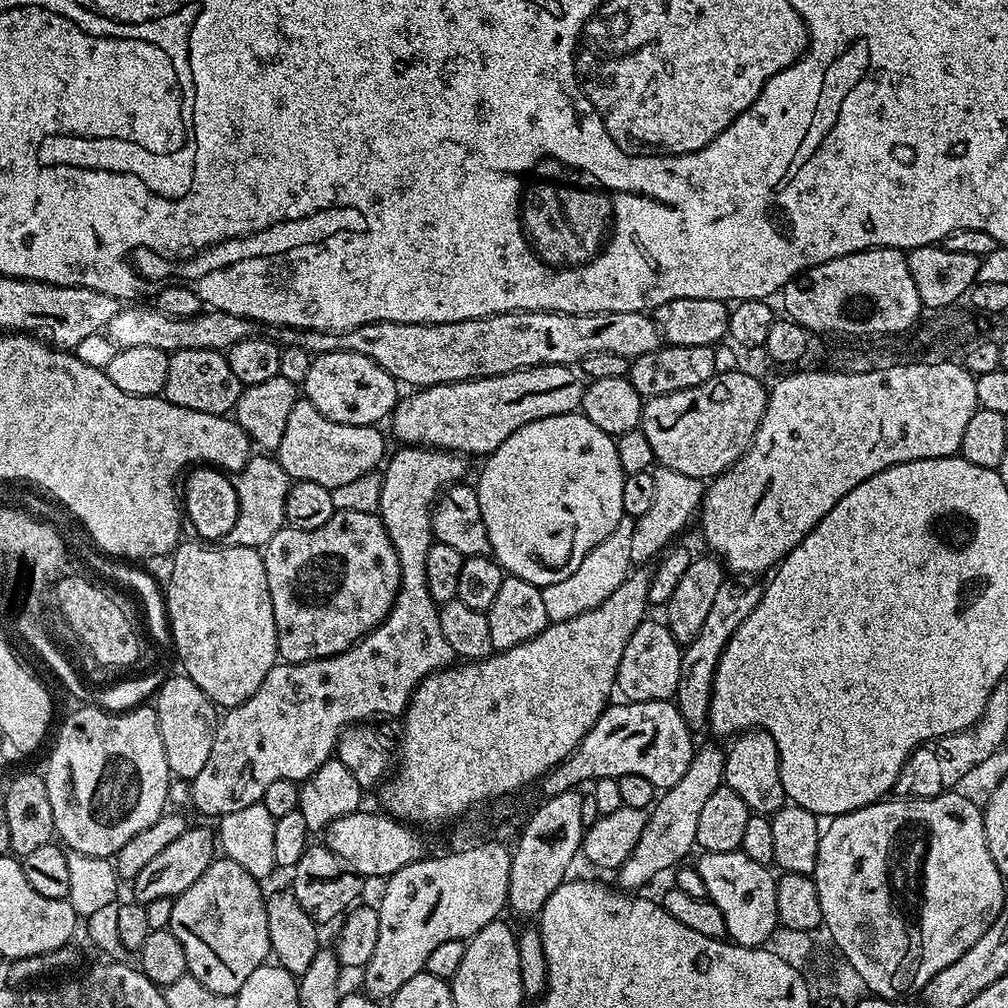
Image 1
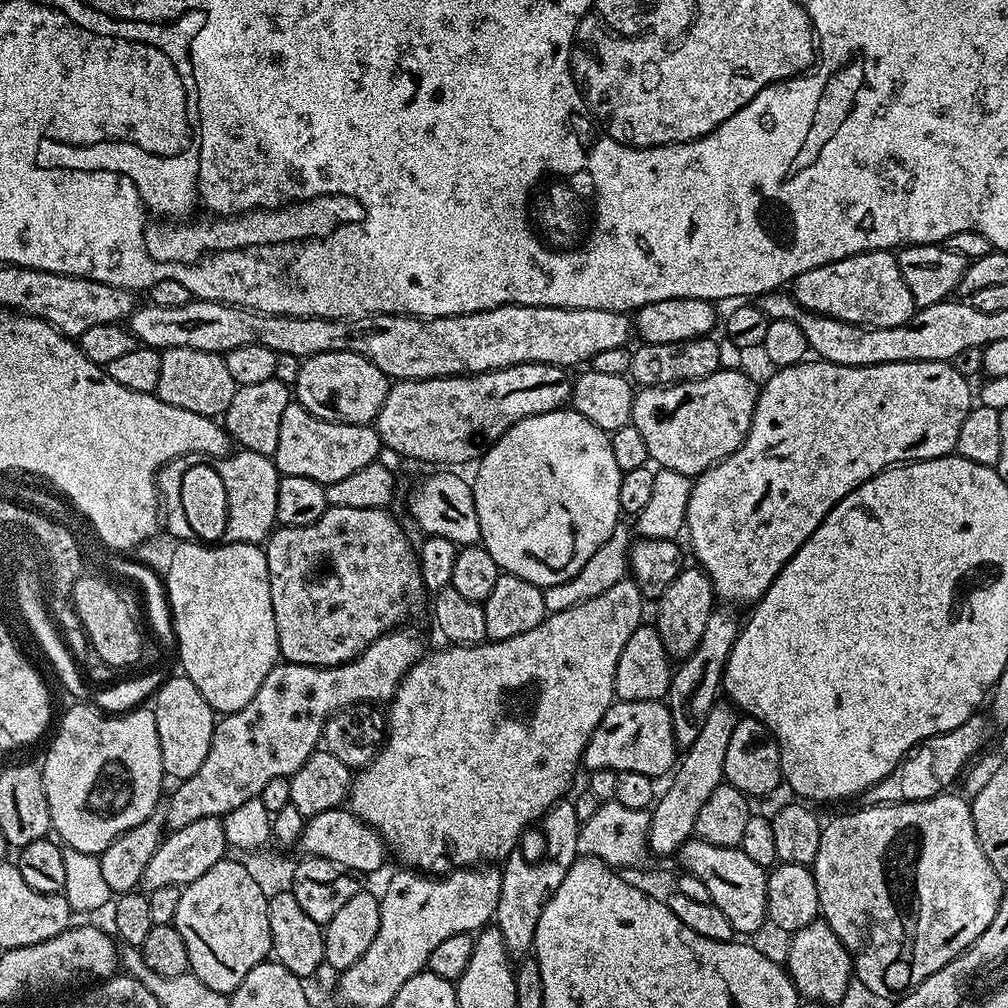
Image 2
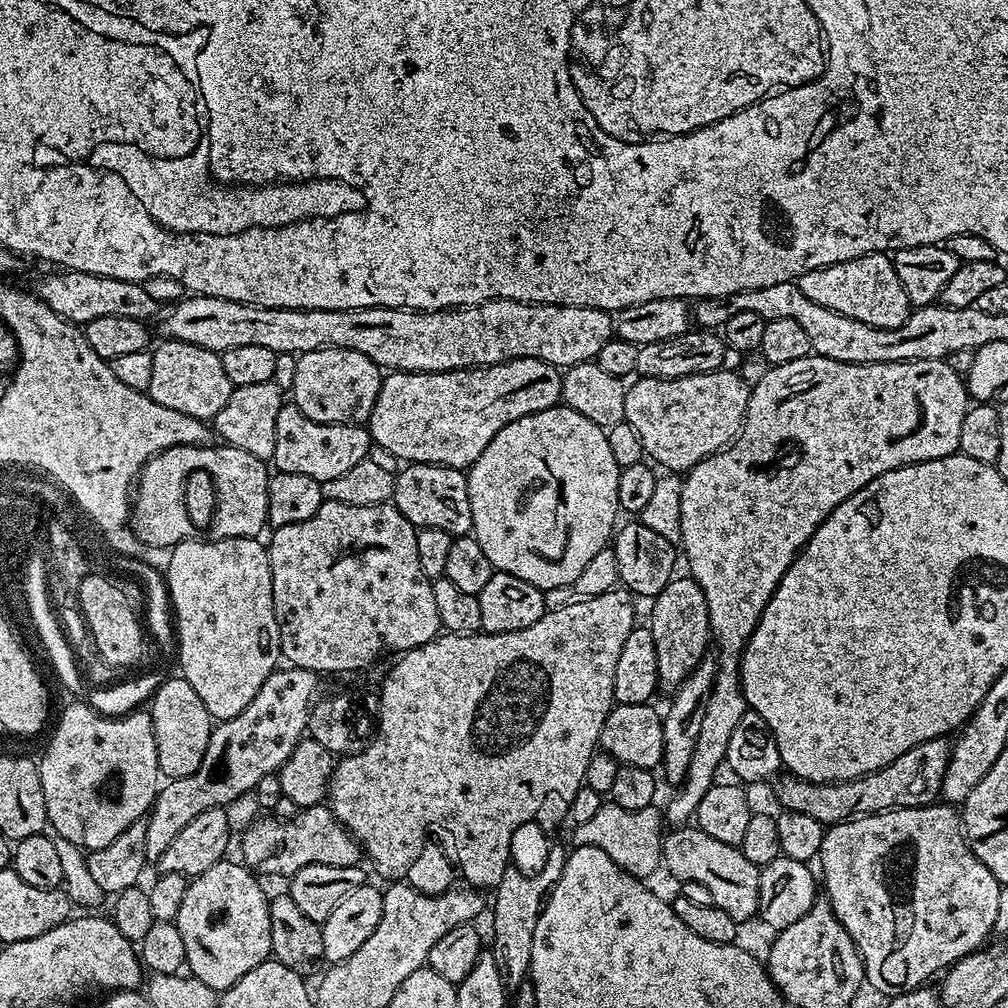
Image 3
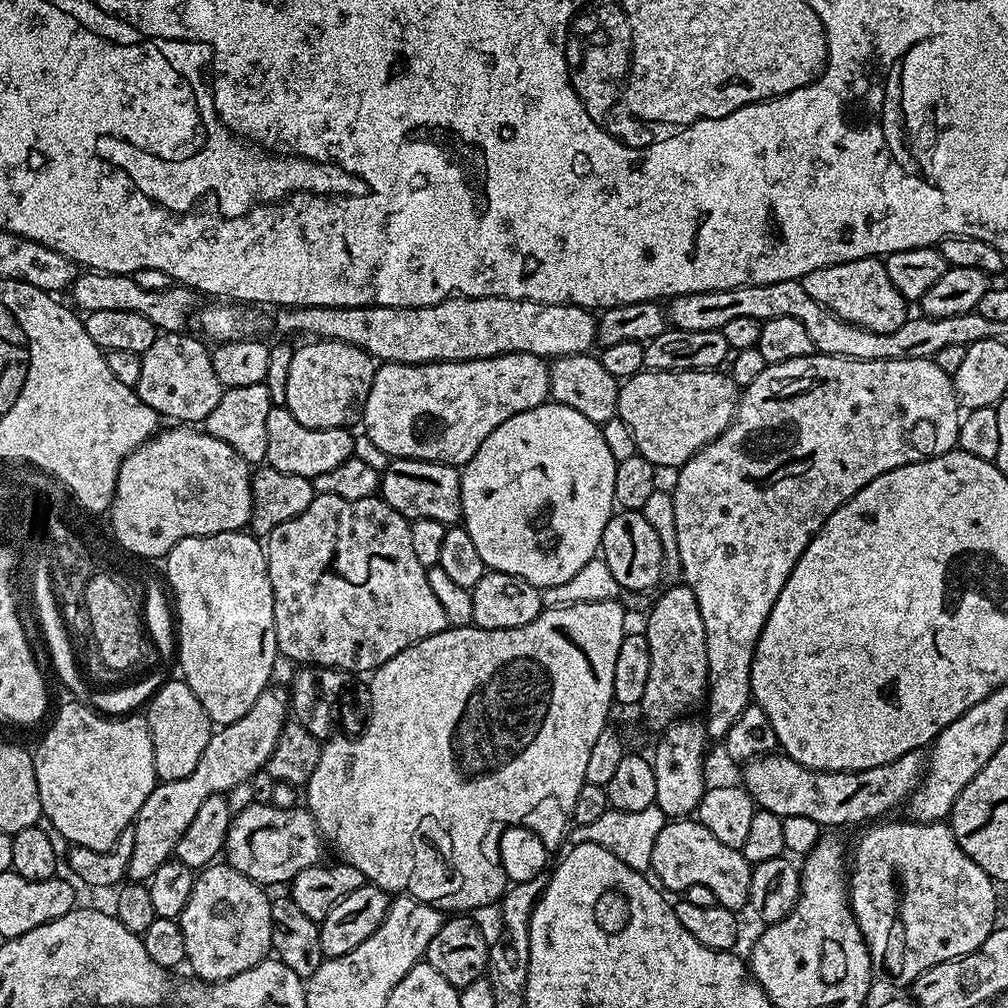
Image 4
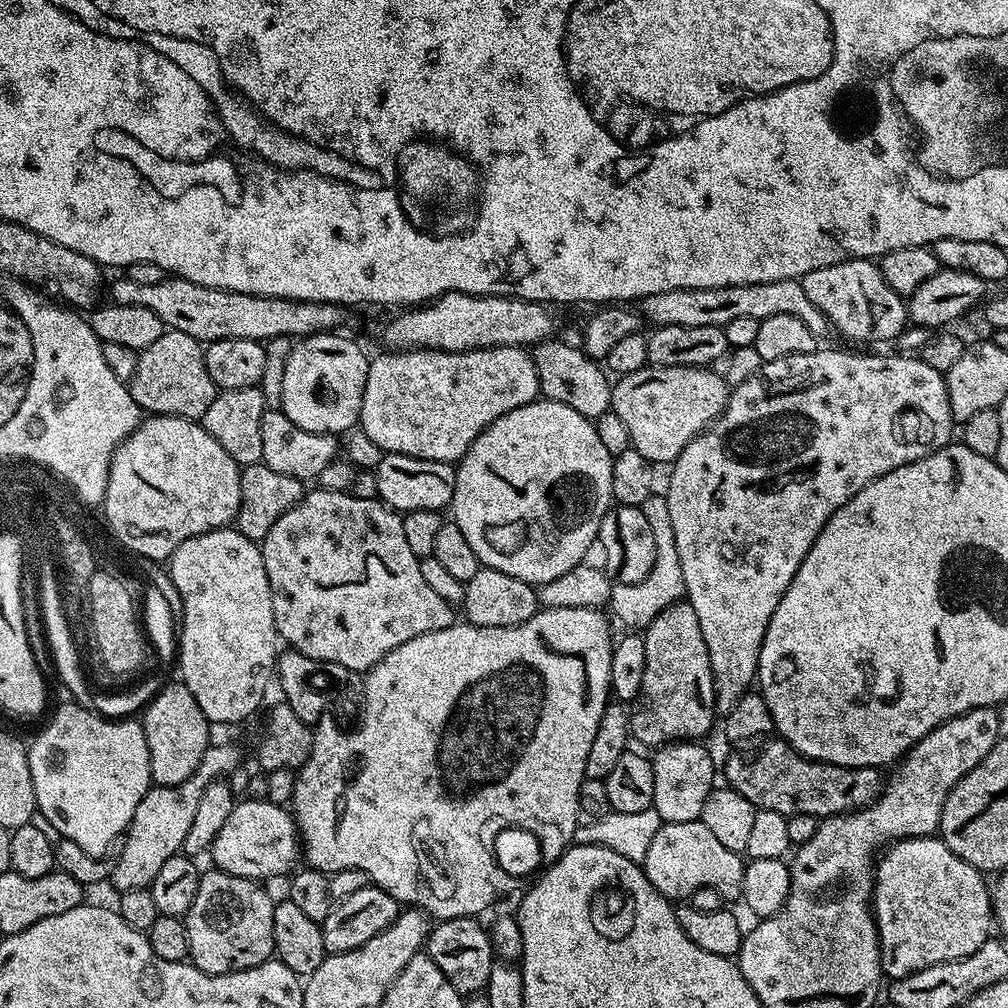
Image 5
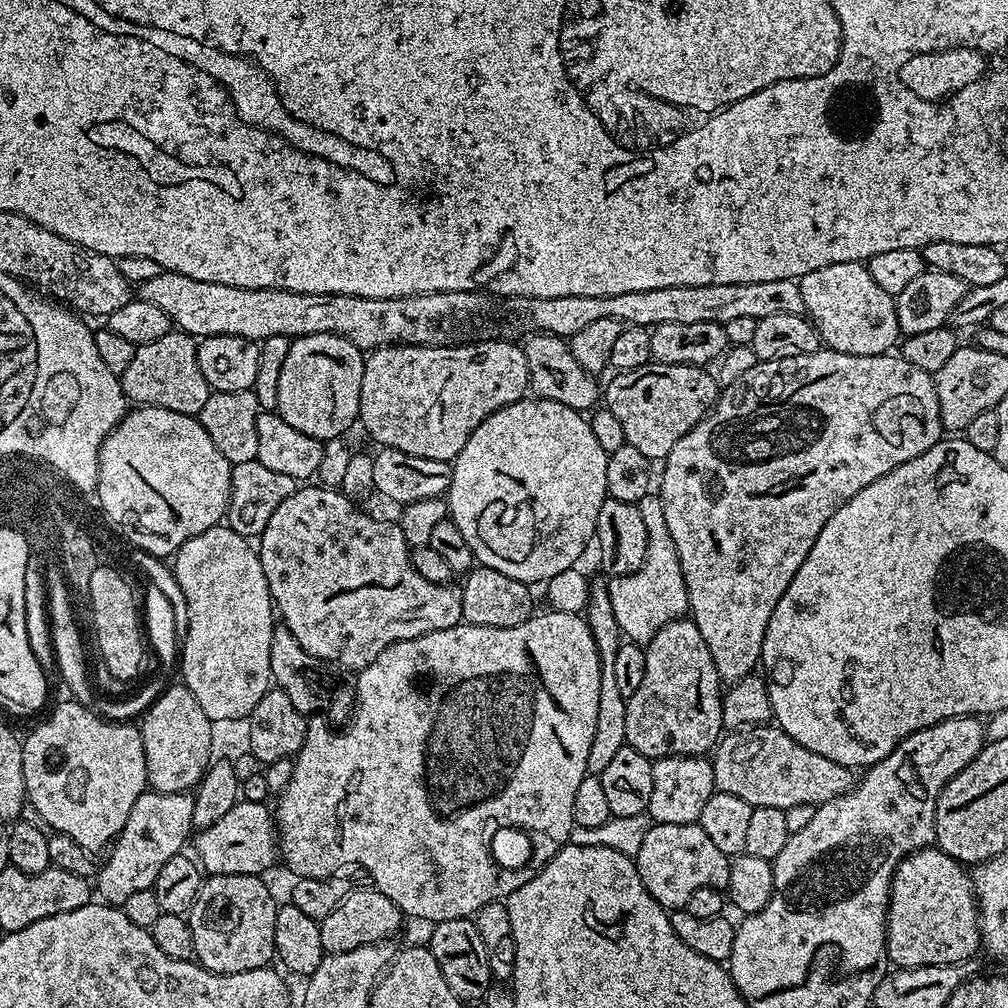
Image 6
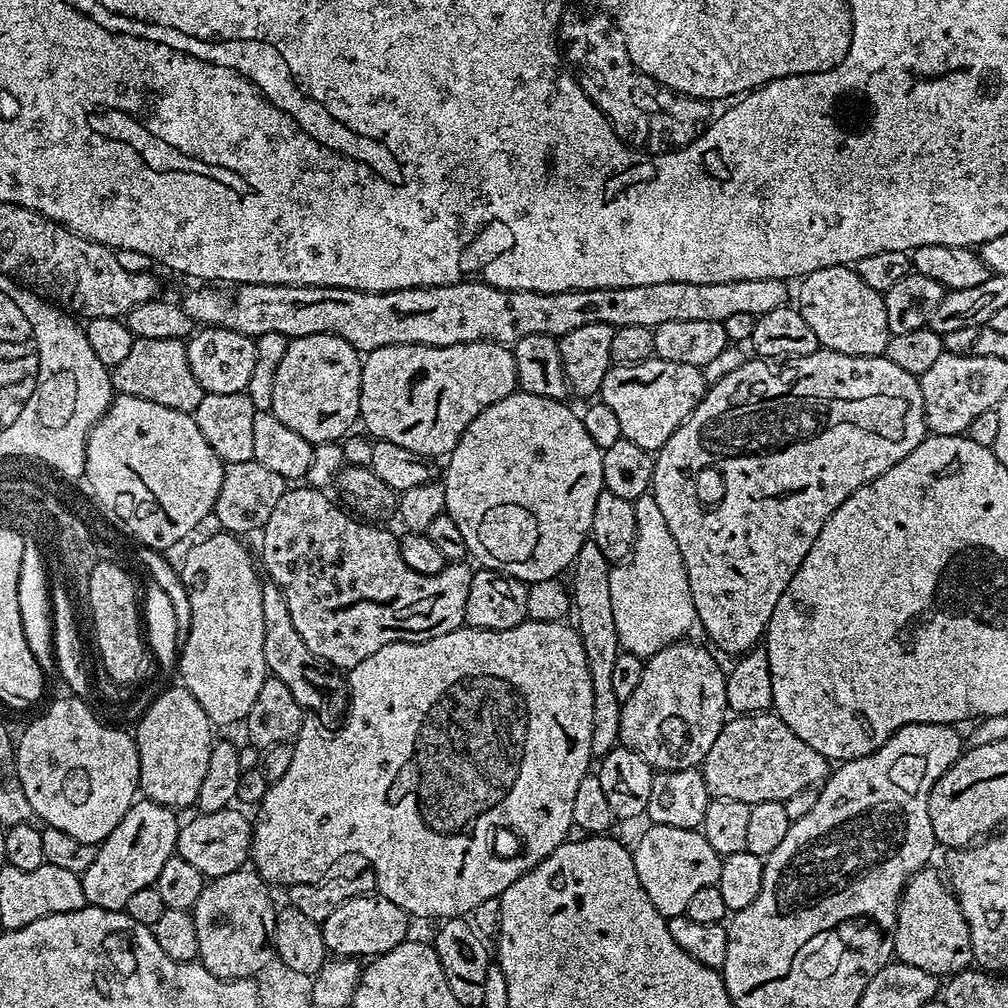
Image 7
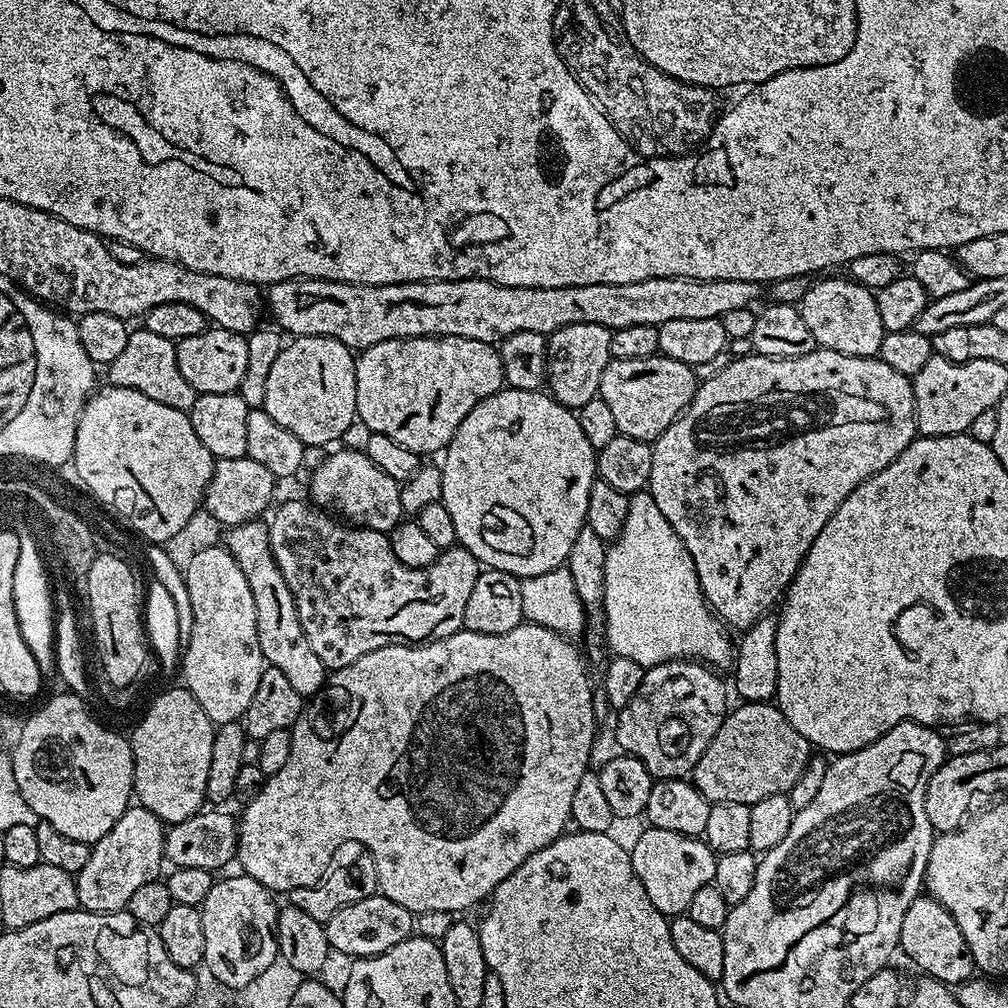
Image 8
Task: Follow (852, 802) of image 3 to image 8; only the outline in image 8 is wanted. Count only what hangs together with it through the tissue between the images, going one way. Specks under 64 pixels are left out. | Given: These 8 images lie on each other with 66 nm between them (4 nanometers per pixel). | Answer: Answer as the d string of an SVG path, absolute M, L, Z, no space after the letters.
M744 702L741 708L733 707L724 717L718 734L706 746L702 758L698 758L692 767L690 779L694 787L712 804L718 802L742 802L753 804L762 802L762 798L770 798L770 794L786 794L802 778L802 770L808 765L810 759L810 745L794 726L790 726L779 707L772 702Z

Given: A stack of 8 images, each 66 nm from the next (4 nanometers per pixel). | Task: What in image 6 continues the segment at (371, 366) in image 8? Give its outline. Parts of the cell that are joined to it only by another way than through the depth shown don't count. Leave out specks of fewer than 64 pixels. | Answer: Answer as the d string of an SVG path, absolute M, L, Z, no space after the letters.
M480 340L477 344L456 344L453 348L445 346L425 346L422 344L393 344L387 348L378 348L367 353L362 374L362 390L360 391L359 423L377 440L377 445L402 450L406 454L414 454L418 458L434 458L435 460L455 460L457 454L466 446L466 438L478 430L478 426L490 414L502 410L502 406L510 406L514 402L525 399L528 387L528 371L526 356L519 343L511 344L508 340Z

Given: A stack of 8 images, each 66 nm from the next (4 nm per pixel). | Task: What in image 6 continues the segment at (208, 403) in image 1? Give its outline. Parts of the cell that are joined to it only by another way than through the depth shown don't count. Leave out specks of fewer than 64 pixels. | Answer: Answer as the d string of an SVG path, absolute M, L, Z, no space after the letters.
M173 330L154 342L137 344L130 366L119 373L120 385L127 400L136 406L174 410L174 414L199 417L202 406L206 406L210 389L198 366L197 343L197 337Z

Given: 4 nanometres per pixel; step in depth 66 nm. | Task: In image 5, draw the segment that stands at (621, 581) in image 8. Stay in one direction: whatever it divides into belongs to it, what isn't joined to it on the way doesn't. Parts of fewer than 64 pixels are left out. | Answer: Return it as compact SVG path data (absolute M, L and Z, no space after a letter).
M654 494L646 498L642 505L646 514L646 522L650 522L650 530L654 533L654 550L656 561L646 574L646 578L637 584L619 585L618 595L614 604L620 620L628 630L643 630L666 606L677 603L684 596L684 583L682 582L682 562L678 562L678 546L674 542L674 526L670 526L670 506L668 497L664 494Z

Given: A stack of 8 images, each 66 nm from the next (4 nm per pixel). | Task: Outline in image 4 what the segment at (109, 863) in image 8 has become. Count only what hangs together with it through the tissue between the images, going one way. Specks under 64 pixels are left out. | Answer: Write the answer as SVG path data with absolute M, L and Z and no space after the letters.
M269 686L246 710L242 718L233 724L217 727L212 733L210 742L206 742L206 750L202 750L202 758L198 758L198 766L194 766L194 774L186 774L181 780L165 780L157 783L155 790L142 802L142 810L138 810L134 821L134 850L130 854L127 879L132 882L147 882L151 880L154 870L162 866L167 860L173 859L178 838L186 834L186 826L194 822L194 814L198 814L202 802L211 796L222 796L233 790L239 783L251 781L252 775L261 771L267 765L270 754L274 754L274 746L278 746L278 738L282 734L285 724L290 720L290 696L280 688Z

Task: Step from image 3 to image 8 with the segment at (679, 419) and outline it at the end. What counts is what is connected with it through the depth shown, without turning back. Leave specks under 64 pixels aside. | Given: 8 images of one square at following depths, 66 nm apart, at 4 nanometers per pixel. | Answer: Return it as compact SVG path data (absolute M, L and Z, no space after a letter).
M659 354L650 358L611 359L606 370L602 370L598 396L610 406L619 435L652 442L684 413L694 398L698 379L692 372L693 365Z

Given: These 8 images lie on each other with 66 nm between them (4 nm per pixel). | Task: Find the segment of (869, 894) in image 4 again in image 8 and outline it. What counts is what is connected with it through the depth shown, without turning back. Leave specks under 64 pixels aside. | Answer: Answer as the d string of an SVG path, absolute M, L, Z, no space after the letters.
M921 894L906 910L906 918L902 918L902 934L899 951L905 952L925 977L940 980L949 986L959 986L973 979L974 965L972 955L966 946L966 938L962 938L962 930L958 930L958 922L943 906L931 896Z

